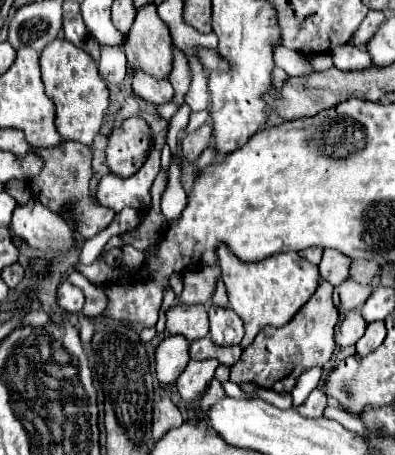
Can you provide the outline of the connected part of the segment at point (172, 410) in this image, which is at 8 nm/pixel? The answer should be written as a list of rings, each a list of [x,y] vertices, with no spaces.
[[[160,399],[156,405],[154,405],[154,425],[152,425],[152,435],[154,439],[160,439],[162,435],[166,435],[166,431],[182,425],[182,415],[178,411],[178,407],[168,399]]]

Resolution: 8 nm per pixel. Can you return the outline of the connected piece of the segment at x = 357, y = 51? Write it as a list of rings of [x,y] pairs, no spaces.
[[[342,45],[342,47],[336,47],[332,51],[332,59],[334,59],[334,67],[338,69],[366,69],[366,67],[372,67],[372,61],[370,61],[370,55],[366,53],[366,49],[362,47],[354,47],[354,45]]]

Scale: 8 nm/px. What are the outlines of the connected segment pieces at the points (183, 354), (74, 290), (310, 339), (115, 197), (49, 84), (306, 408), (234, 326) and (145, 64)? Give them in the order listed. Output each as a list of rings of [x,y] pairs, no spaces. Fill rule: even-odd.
[[[166,335],[156,347],[156,377],[160,383],[174,383],[182,371],[186,369],[188,355],[188,339],[182,335]]]
[[[64,281],[58,287],[58,299],[56,299],[56,303],[66,313],[78,313],[82,309],[82,305],[84,305],[84,293],[78,287],[74,287],[72,283]]]
[[[322,279],[314,299],[310,299],[310,303],[306,303],[290,323],[286,323],[286,327],[266,327],[260,331],[254,343],[242,351],[242,359],[230,367],[230,381],[236,385],[256,383],[258,387],[272,389],[276,393],[290,393],[304,371],[324,367],[336,349],[332,335],[338,323],[338,311],[332,303],[332,289],[334,287]]]
[[[152,149],[140,171],[128,179],[106,175],[98,185],[98,203],[120,211],[124,207],[136,207],[146,211],[150,205],[150,187],[160,171],[160,151]]]
[[[56,39],[40,55],[42,81],[48,97],[56,105],[56,129],[62,139],[90,145],[102,125],[102,113],[108,107],[108,87],[98,73],[94,59],[66,39]]]
[[[314,389],[308,399],[296,409],[302,417],[320,417],[324,413],[328,405],[328,399],[326,399],[326,393],[322,389]]]
[[[210,305],[210,339],[216,345],[238,345],[244,337],[242,319],[230,307]]]
[[[148,3],[138,9],[134,25],[126,35],[126,43],[122,45],[122,51],[126,53],[130,67],[140,67],[152,77],[164,79],[172,71],[172,37],[170,37],[168,27],[158,17],[154,3]]]

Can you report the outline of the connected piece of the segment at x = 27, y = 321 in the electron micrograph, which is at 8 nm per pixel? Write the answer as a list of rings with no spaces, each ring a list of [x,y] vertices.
[[[34,309],[34,311],[30,311],[30,313],[24,317],[22,323],[24,323],[24,325],[30,325],[30,327],[46,327],[46,325],[52,323],[52,317],[50,317],[48,313],[44,313],[42,309]]]

